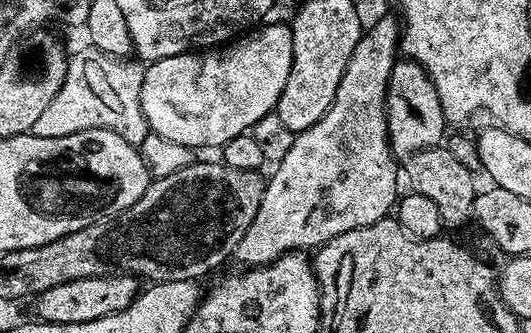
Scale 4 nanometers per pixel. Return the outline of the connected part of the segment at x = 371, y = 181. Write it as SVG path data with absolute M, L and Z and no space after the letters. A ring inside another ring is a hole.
M382 17L371 29L369 26L363 32L348 59L348 67L344 67L343 84L336 87L336 95L328 111L324 111L317 125L305 133L297 134L292 151L288 151L288 155L277 162L275 169L278 170L266 181L266 190L260 199L260 211L256 211L252 227L244 231L244 239L240 239L238 244L236 261L238 257L239 266L266 265L285 253L317 250L336 235L344 235L344 231L368 227L381 221L395 208L400 196L400 190L397 189L400 169L398 165L394 166L396 158L390 152L386 130L386 88L392 67L400 59L400 25L395 21L390 17Z

